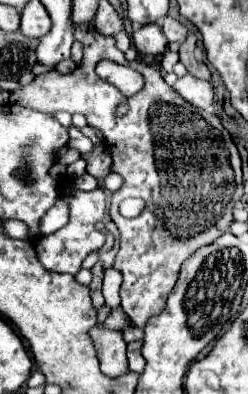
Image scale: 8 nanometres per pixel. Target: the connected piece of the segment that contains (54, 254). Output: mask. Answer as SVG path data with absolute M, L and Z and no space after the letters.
M68 178L60 180L58 194L60 194L60 198L64 198L70 204L70 222L66 226L62 226L58 232L48 234L46 240L42 240L42 244L38 244L36 252L38 252L38 260L42 262L44 268L48 268L52 272L76 274L82 266L82 260L90 252L104 246L104 234L98 232L94 226L96 226L96 222L100 222L104 218L106 194L102 188L96 188L92 192L80 192L80 190L72 188L72 182Z

